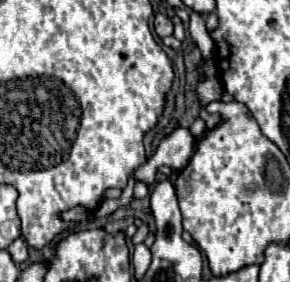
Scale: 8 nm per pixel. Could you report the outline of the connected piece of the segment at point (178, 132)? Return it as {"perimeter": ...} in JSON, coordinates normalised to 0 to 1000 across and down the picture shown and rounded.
{"perimeter":[[[607,447],[579,482],[566,482],[538,525],[538,539],[510,560],[510,574],[497,589],[483,589],[462,624],[469,638],[497,638],[510,652],[531,645],[538,624],[538,596],[572,582],[593,603],[628,603],[641,589],[641,574],[655,567],[669,539],[669,489],[655,475],[655,461]]]}

